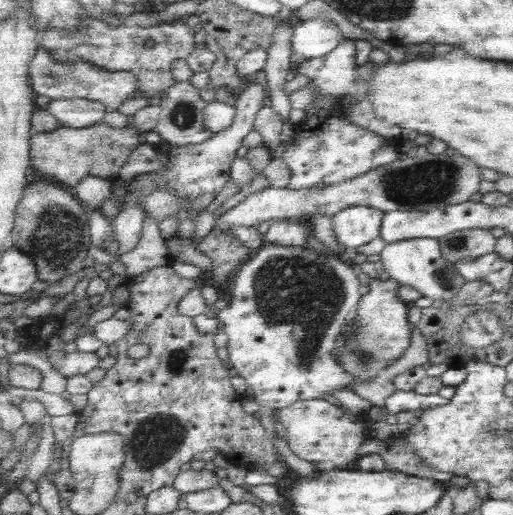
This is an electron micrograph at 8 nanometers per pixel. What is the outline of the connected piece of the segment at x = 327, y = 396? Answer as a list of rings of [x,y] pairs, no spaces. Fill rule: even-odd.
[[[264,245],[260,247],[258,250],[254,251],[254,254],[252,254],[251,259],[248,259],[246,263],[243,264],[242,267],[238,268],[238,271],[235,272],[234,276],[230,280],[230,286],[229,286],[229,297],[227,298],[229,301],[228,306],[225,309],[217,311],[216,317],[219,319],[220,323],[220,330],[222,332],[226,333],[228,342],[226,344],[227,350],[229,352],[229,362],[231,362],[231,365],[234,366],[234,370],[236,370],[237,374],[244,378],[244,380],[247,382],[247,386],[250,386],[252,388],[253,395],[251,396],[252,399],[259,404],[260,407],[268,407],[272,410],[276,409],[283,409],[287,406],[290,406],[291,404],[300,402],[300,401],[307,401],[307,400],[333,400],[333,394],[336,392],[336,390],[344,390],[348,388],[348,386],[353,384],[360,384],[364,382],[371,381],[373,378],[370,378],[370,380],[362,380],[361,378],[358,378],[357,376],[354,376],[352,373],[349,373],[347,370],[344,370],[344,367],[337,361],[335,358],[334,350],[336,350],[338,346],[338,339],[341,335],[341,332],[343,330],[344,324],[349,318],[354,318],[356,309],[358,308],[358,303],[360,302],[361,295],[358,290],[360,290],[360,281],[358,281],[358,269],[355,266],[349,266],[344,261],[338,261],[337,259],[331,259],[328,256],[320,256],[312,253],[312,250],[304,250],[304,249],[296,249],[296,248],[286,248],[276,245]]]

